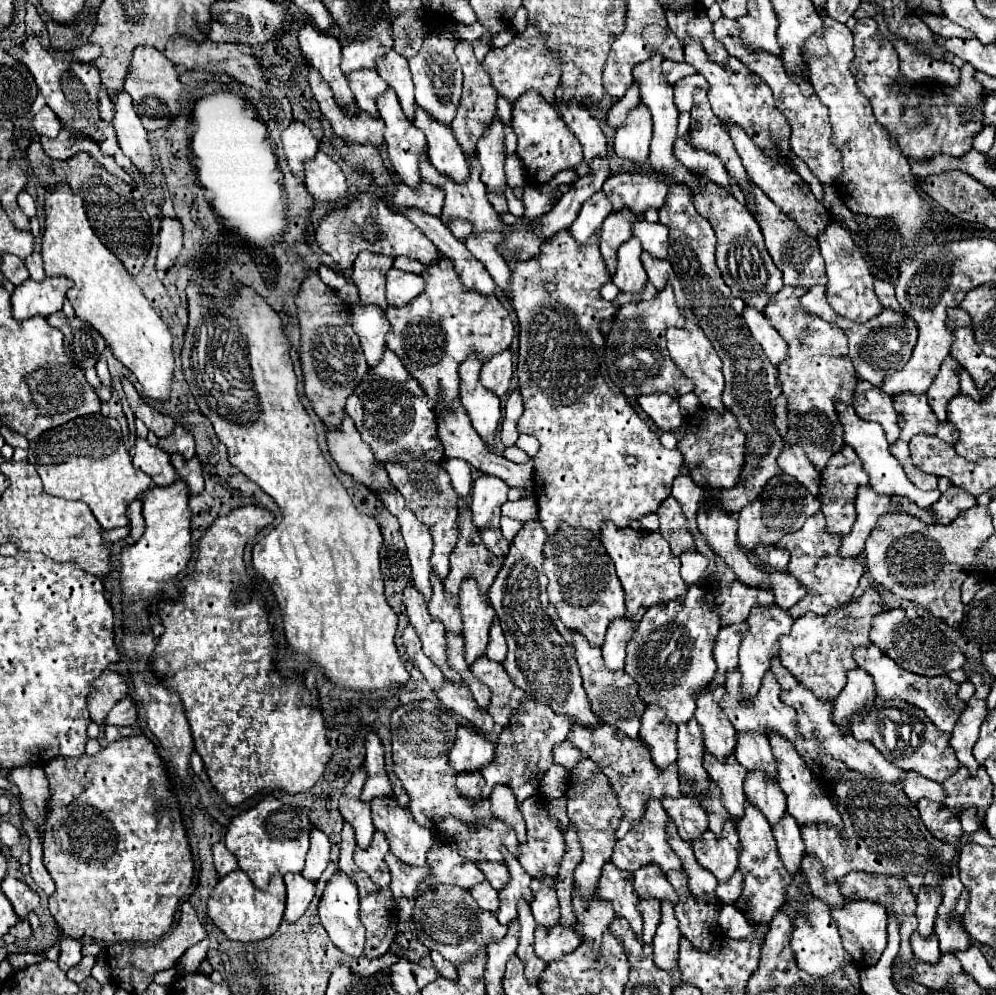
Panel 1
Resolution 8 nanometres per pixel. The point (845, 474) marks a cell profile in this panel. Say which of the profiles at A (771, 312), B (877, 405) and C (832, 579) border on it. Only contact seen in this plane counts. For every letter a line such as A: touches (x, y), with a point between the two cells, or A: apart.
A: touches (830, 457)
B: apart
C: touches (826, 527)

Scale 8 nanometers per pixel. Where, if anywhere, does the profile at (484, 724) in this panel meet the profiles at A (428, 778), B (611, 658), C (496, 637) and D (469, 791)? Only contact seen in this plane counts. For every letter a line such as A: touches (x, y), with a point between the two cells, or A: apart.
A: touches (445, 707)
B: apart
C: apart
D: apart

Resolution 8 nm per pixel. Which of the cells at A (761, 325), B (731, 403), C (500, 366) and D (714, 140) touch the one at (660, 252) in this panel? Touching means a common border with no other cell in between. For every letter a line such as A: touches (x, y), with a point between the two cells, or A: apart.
A: apart
B: touches (667, 236)
C: apart
D: apart

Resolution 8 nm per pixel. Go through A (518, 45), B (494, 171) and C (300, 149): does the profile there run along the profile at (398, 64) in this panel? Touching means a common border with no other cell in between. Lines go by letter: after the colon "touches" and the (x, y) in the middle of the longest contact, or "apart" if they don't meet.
A: apart
B: apart
C: apart

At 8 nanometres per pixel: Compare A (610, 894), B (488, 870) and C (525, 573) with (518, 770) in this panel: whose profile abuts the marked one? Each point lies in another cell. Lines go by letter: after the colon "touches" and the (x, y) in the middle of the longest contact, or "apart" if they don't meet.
A: apart
B: apart
C: touches (550, 707)

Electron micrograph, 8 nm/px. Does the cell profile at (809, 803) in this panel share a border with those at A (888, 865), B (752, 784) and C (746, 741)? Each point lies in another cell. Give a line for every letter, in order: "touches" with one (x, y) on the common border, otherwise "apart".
A: touches (829, 822)
B: touches (783, 793)
C: touches (773, 755)

